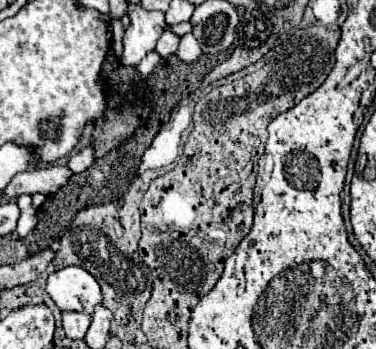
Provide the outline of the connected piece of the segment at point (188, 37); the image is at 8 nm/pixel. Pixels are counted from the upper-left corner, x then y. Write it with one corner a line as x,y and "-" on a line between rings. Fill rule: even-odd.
185,34
181,38
181,60
183,62
195,62
199,56
201,56
199,42
195,40
193,34

